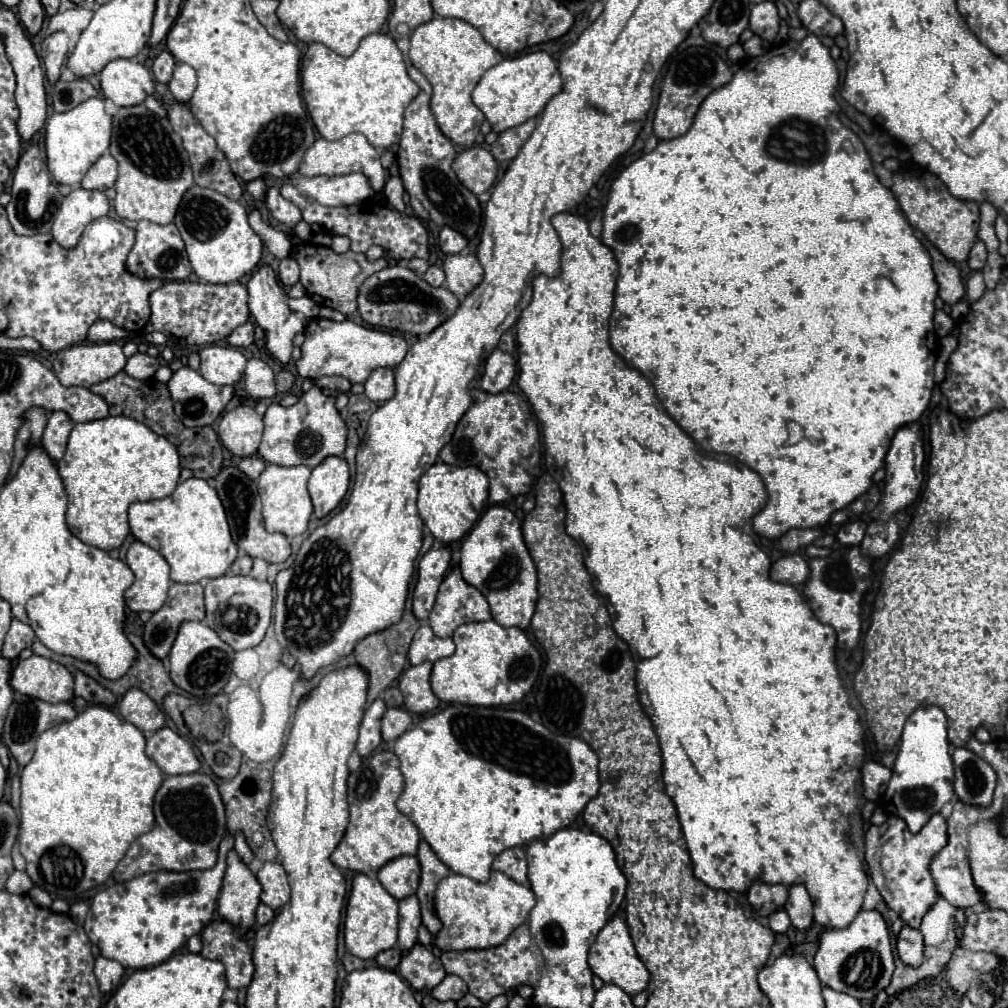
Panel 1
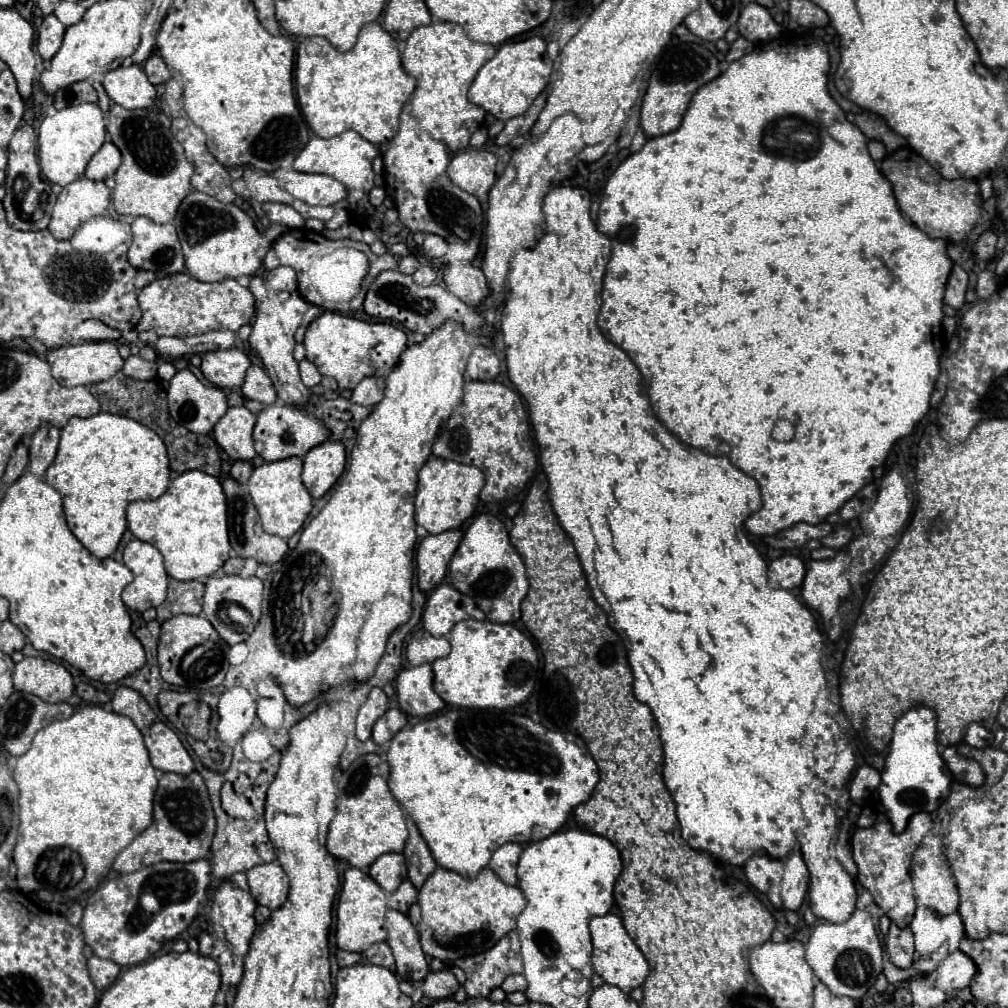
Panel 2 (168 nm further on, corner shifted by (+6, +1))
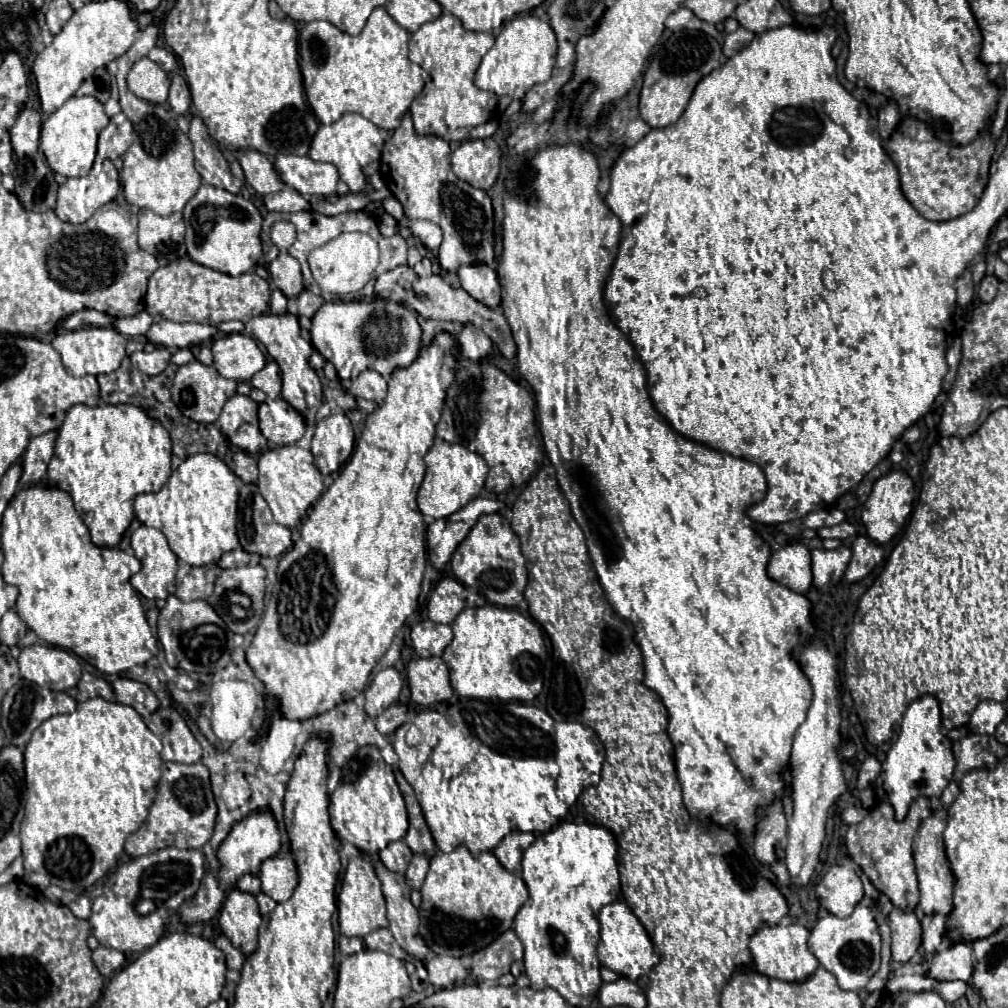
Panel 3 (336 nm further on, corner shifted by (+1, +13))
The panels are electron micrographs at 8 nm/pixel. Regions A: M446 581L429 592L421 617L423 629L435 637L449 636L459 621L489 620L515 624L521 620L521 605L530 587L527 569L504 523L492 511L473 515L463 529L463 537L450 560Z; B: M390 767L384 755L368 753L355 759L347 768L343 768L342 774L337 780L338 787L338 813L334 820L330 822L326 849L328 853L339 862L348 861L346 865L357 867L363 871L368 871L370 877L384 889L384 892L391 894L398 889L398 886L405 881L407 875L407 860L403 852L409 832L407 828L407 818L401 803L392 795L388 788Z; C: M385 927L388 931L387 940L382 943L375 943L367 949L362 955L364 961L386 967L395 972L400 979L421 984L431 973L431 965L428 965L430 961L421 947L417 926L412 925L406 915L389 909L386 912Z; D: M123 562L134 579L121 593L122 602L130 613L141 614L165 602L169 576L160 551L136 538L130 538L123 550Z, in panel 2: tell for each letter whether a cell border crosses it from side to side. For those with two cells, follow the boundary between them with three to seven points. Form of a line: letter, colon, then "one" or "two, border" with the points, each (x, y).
A: two, border (446, 580), (466, 594), (485, 614), (487, 619)
B: two, border (402, 853), (395, 851), (384, 852), (368, 870)
C: two, border (385, 941), (393, 956), (395, 971)
D: one

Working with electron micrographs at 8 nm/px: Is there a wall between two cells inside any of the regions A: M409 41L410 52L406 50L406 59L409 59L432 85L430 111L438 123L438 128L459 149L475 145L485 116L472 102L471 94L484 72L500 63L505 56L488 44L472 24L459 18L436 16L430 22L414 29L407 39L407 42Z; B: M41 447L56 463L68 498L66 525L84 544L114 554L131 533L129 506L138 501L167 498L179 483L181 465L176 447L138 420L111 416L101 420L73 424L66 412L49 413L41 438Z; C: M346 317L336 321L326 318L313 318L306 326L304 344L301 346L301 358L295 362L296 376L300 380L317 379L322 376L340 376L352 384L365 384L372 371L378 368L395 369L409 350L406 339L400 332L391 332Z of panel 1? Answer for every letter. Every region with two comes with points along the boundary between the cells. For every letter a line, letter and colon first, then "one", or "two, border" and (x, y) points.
A: one
B: two, border (74, 424), (69, 432), (63, 455), (57, 463)
C: one

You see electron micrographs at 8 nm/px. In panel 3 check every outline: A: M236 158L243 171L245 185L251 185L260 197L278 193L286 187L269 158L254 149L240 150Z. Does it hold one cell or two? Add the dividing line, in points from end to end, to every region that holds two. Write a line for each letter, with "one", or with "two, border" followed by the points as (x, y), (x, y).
A: one

